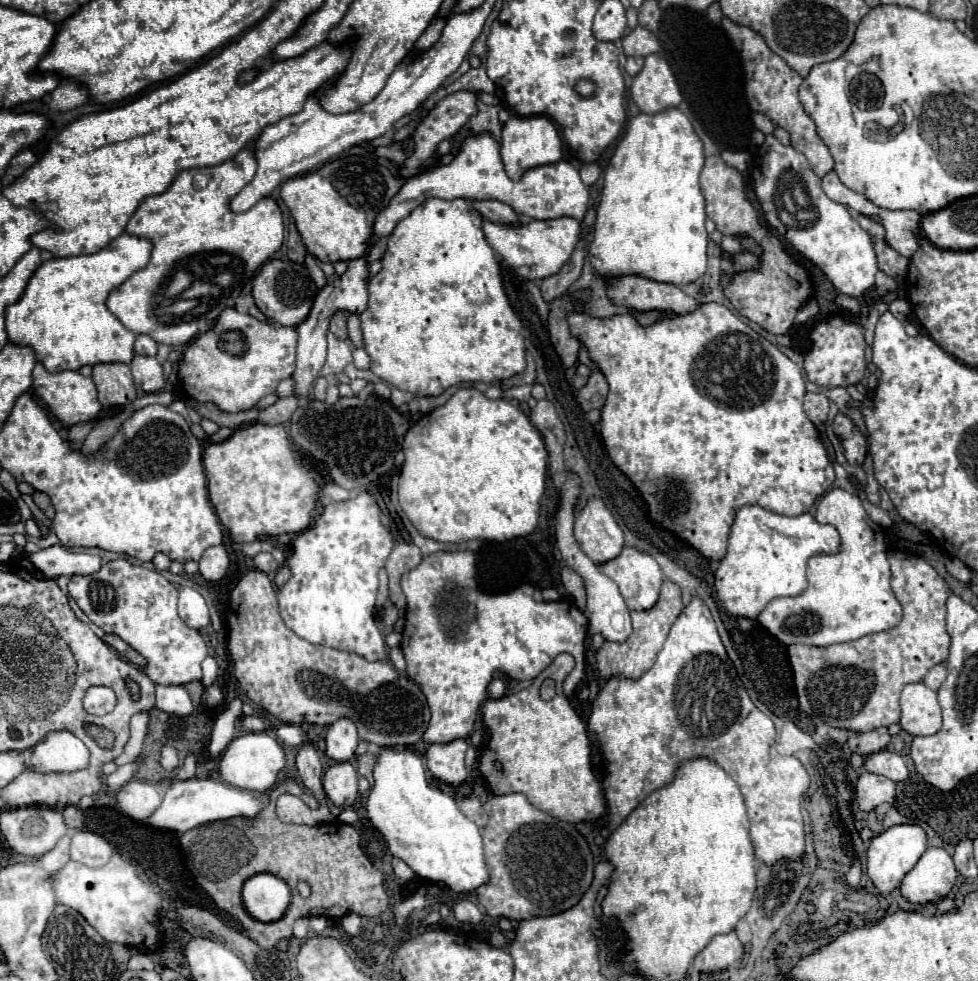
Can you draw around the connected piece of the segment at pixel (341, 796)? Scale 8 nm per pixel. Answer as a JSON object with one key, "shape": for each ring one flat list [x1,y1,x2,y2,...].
{"shape":[[350,762,330,766,322,778,322,784,326,796,334,802,334,806,348,808,358,798,358,772]]}

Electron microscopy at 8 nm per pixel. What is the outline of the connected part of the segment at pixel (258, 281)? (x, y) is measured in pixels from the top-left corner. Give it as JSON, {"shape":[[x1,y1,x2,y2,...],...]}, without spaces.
{"shape":[[268,260,252,282,252,296,260,312,282,326,298,326,310,314,310,308,316,298,316,284,312,282,306,266,290,260]]}

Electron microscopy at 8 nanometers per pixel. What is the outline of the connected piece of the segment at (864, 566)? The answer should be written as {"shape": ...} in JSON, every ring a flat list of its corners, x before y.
{"shape":[[832,488,822,496,816,510,816,520,822,524,832,524,842,536,842,548,832,556,814,556,808,562,808,588,794,598,774,598,758,616,758,622,776,636,782,644,810,644,810,646,830,646,840,642,858,640,866,634,884,632,894,628,902,620,902,606,890,588,890,564,886,558,886,544,878,524,870,520,860,498,842,488]]}

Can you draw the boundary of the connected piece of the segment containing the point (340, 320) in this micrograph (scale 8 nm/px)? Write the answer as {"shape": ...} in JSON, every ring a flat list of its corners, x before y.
{"shape":[[336,312,332,318,330,318,330,332,332,334,336,334,338,338,348,338,348,332,346,332,346,316,344,316,344,312]]}

